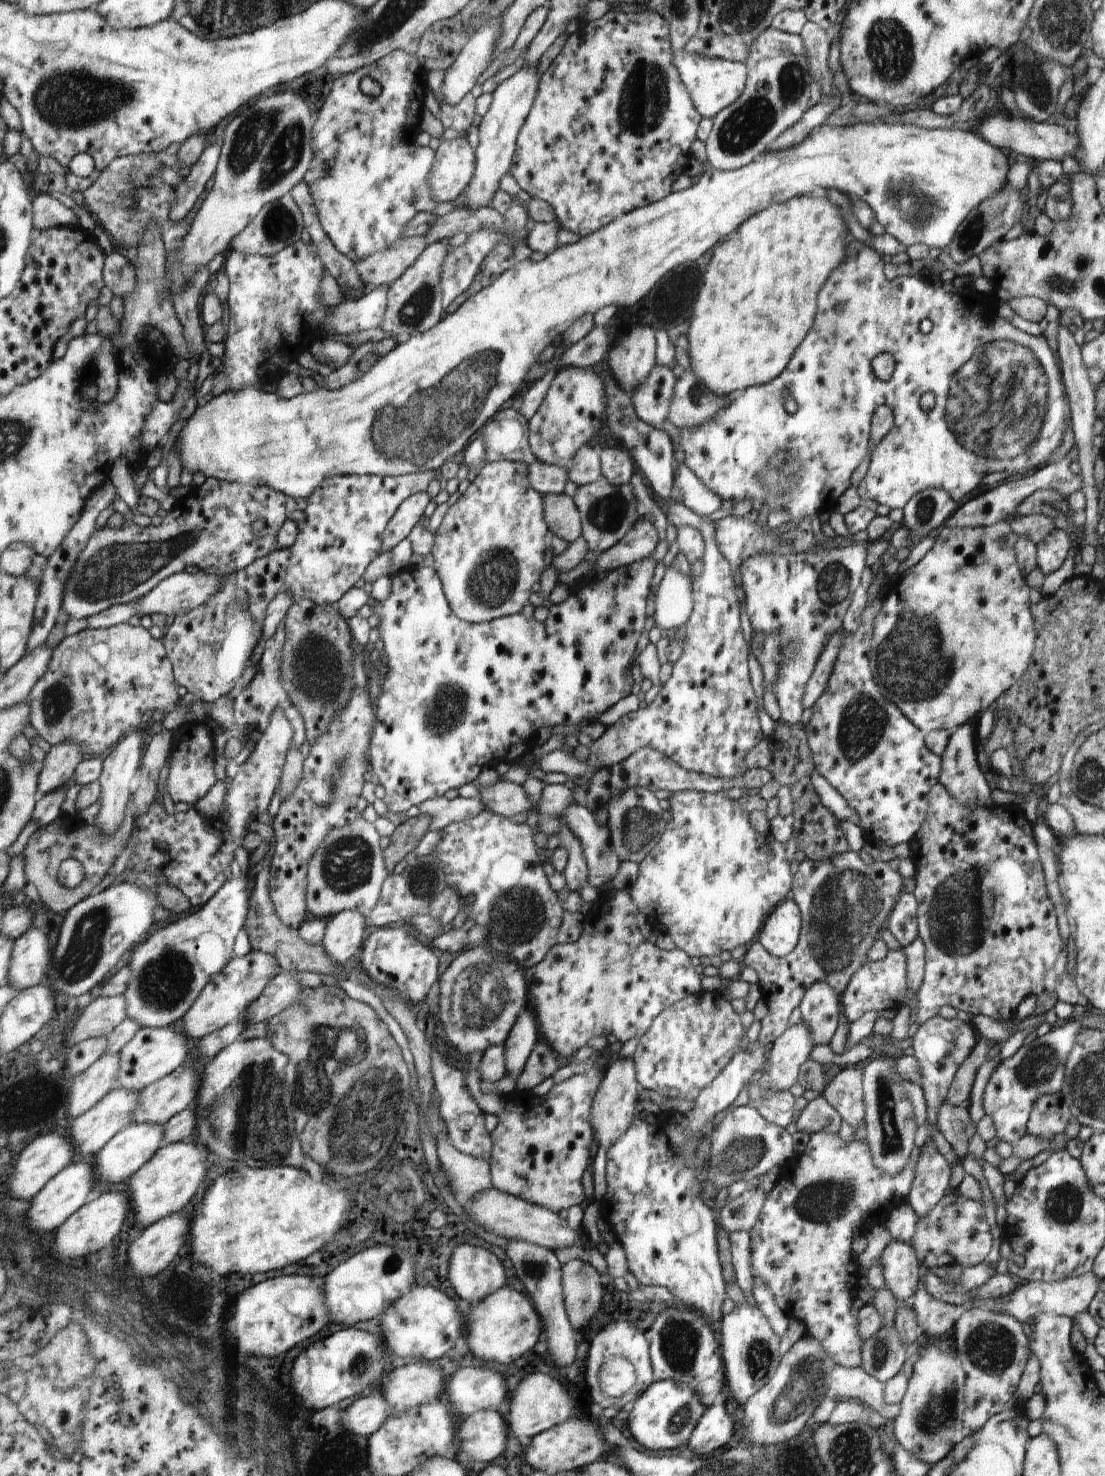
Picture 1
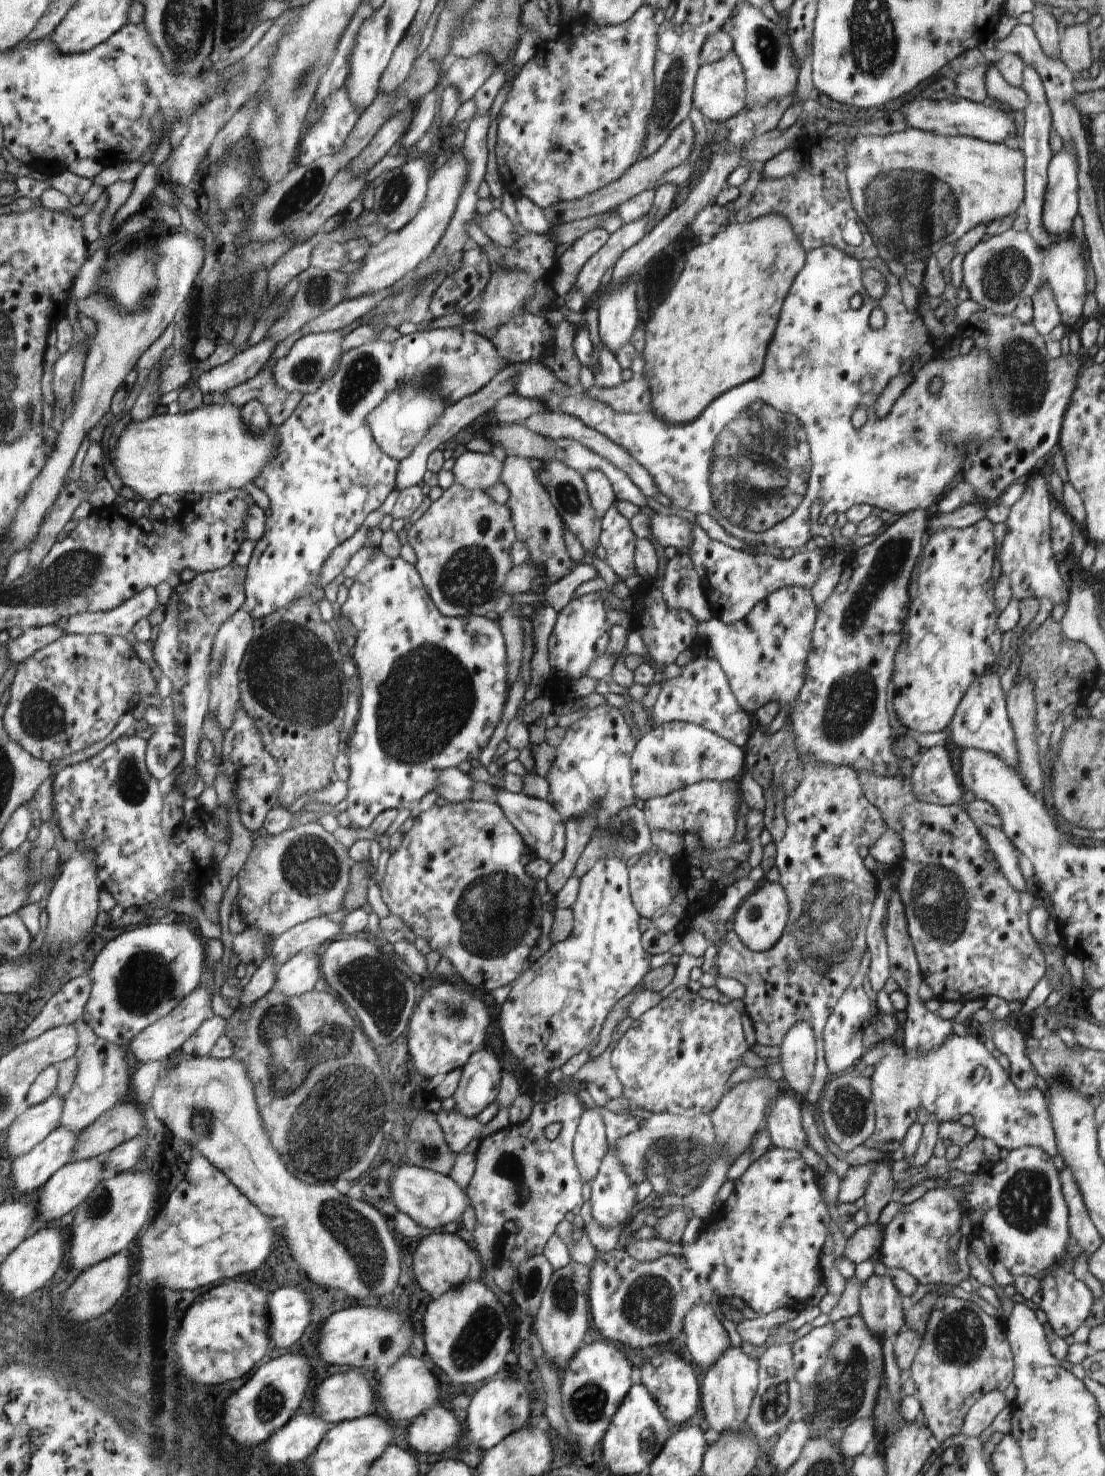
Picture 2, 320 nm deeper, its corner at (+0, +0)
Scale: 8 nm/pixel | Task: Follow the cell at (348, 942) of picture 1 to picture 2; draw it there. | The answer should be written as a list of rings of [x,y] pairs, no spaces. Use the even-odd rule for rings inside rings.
[[[300,952],[277,968],[273,988],[288,997],[299,997],[310,992],[320,977],[319,956]]]

